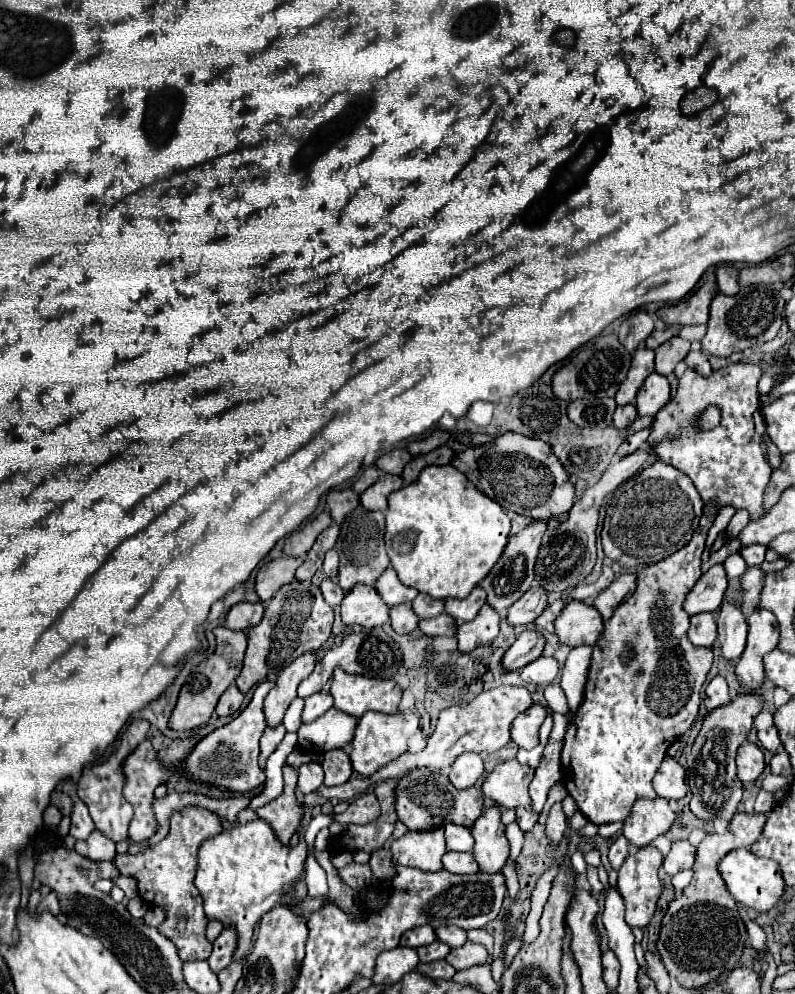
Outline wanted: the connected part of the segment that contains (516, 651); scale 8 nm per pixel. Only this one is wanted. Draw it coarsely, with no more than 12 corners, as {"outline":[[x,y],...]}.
{"outline":[[523,630],[503,656],[507,670],[521,670],[543,654],[545,636]]}

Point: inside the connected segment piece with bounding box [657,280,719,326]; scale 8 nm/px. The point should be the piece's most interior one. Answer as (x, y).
(694, 310)

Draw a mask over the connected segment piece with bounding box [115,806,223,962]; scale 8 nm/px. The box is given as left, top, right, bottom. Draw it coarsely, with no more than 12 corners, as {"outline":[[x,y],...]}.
{"outline":[[205,808],[171,816],[169,834],[115,866],[165,906],[159,932],[183,962],[207,960],[207,918],[193,884],[201,842],[223,830]]}

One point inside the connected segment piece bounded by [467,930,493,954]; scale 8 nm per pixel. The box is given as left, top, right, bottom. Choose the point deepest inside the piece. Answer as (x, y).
(483, 937)

